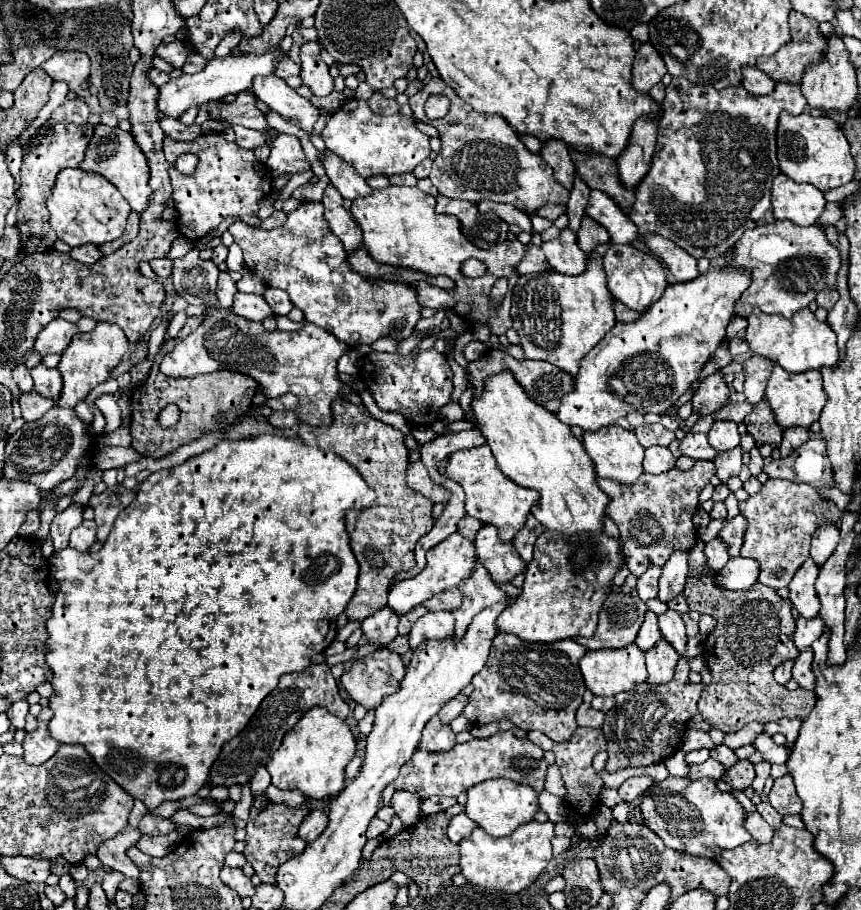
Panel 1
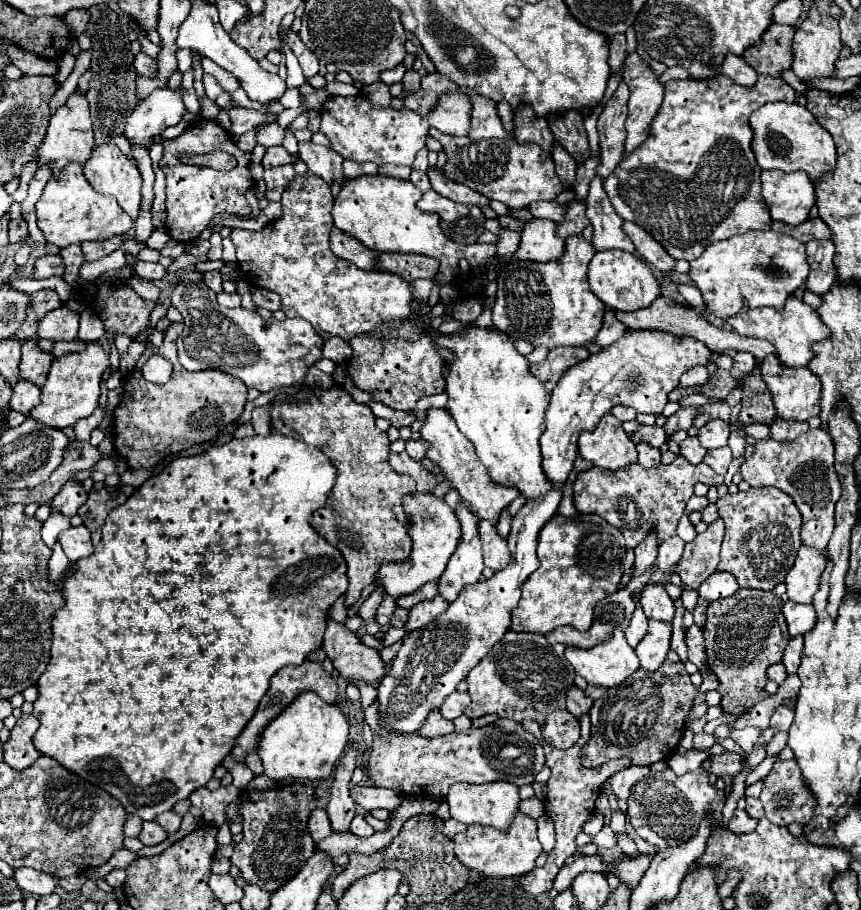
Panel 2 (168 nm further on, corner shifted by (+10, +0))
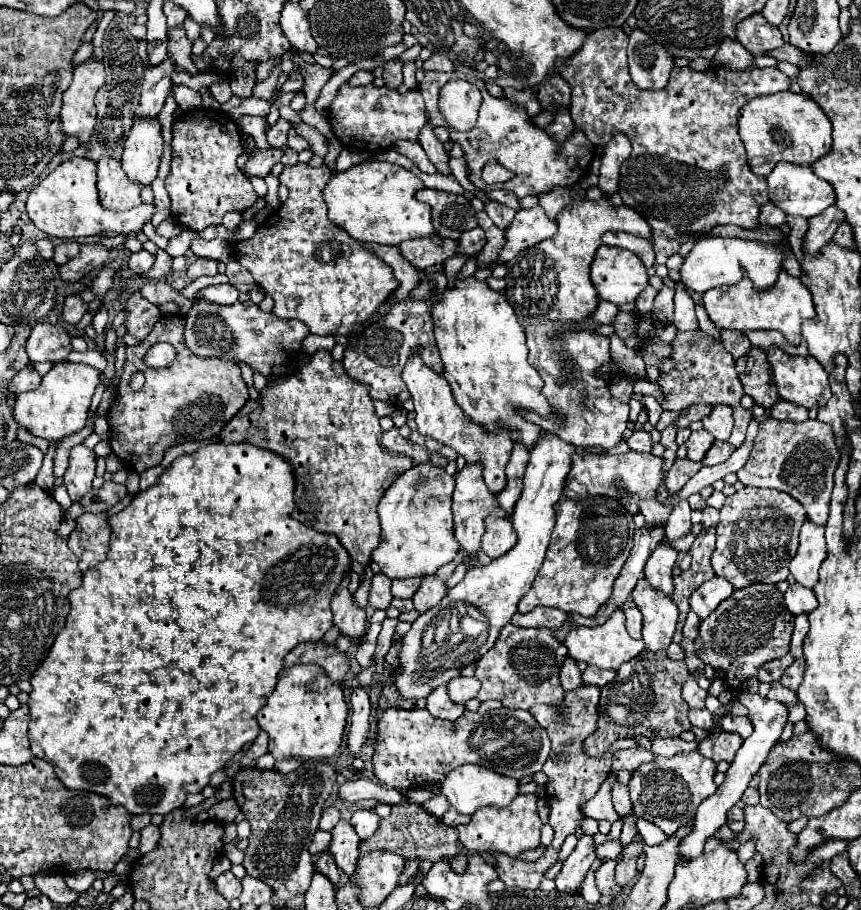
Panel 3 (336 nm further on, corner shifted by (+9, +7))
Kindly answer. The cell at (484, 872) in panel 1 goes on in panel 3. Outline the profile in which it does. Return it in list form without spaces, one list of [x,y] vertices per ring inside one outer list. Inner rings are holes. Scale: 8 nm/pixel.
[[[518,795],[510,807],[498,809],[498,807],[482,807],[472,815],[472,821],[468,825],[458,827],[460,833],[460,843],[464,849],[472,853],[482,853],[482,851],[494,851],[494,853],[504,853],[508,857],[518,857],[522,851],[536,849],[540,845],[540,827],[542,821],[536,813],[536,795]]]

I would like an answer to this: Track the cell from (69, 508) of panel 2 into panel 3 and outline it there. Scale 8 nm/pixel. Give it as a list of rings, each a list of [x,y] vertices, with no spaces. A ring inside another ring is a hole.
[[[76,445],[70,451],[70,465],[64,473],[64,487],[72,501],[80,501],[90,489],[96,469],[96,455],[94,451],[86,449],[84,445]]]

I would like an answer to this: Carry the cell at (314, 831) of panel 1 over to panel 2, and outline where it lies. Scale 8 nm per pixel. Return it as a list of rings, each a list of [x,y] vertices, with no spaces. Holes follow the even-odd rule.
[[[317,808],[317,810],[311,814],[311,818],[309,818],[309,832],[311,832],[311,836],[313,836],[313,840],[315,840],[315,842],[319,842],[319,840],[327,838],[327,836],[333,832],[325,810]]]

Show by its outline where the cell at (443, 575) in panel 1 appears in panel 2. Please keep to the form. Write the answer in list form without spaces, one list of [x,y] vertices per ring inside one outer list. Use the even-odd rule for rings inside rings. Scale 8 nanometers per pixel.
[[[411,494],[403,500],[403,508],[407,514],[407,534],[413,540],[413,550],[407,562],[383,562],[381,568],[375,574],[375,580],[381,582],[383,590],[393,596],[405,596],[411,594],[415,590],[419,590],[423,584],[427,582],[437,582],[441,578],[441,574],[445,572],[445,566],[451,558],[451,554],[455,552],[459,538],[461,538],[461,528],[459,528],[459,520],[453,512],[451,506],[445,504],[445,500],[437,498],[435,494]]]

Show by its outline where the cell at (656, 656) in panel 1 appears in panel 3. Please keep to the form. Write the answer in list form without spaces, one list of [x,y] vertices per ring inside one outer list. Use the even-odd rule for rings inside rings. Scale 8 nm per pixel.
[[[646,579],[638,581],[638,585],[632,591],[632,599],[644,615],[642,641],[646,643],[646,649],[668,649],[668,645],[672,643],[672,635],[676,631],[678,607],[674,607],[670,597],[658,595],[658,591],[654,591],[646,583]]]

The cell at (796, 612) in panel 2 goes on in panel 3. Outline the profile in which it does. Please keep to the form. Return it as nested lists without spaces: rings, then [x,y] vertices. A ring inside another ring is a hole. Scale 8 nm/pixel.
[[[798,583],[788,587],[788,591],[784,593],[784,603],[786,603],[786,607],[788,607],[788,611],[792,615],[810,613],[810,611],[814,611],[818,607],[818,601],[816,601],[812,589],[800,587]]]

